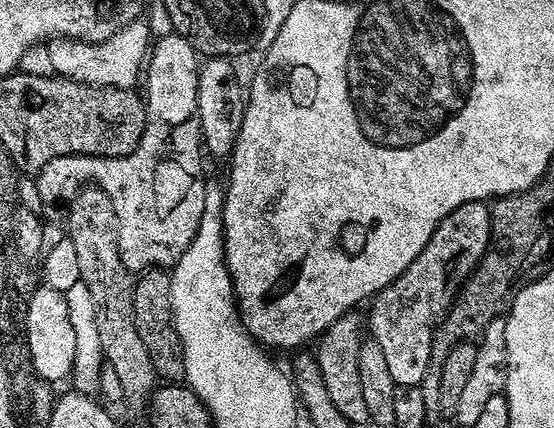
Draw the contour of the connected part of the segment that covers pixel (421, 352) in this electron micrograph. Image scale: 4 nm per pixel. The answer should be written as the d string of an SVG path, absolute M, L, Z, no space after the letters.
M486 201L466 202L449 216L445 216L437 224L433 236L429 236L429 244L421 248L421 252L397 276L392 282L380 290L378 294L370 299L371 318L369 314L369 334L377 344L381 344L381 352L385 352L389 372L393 376L396 386L417 386L423 385L423 377L429 368L429 356L431 355L431 335L433 327L436 325L437 317L435 314L442 315L451 309L453 296L458 294L460 286L466 282L471 271L481 260L481 256L487 250L487 245L491 239L491 211Z

